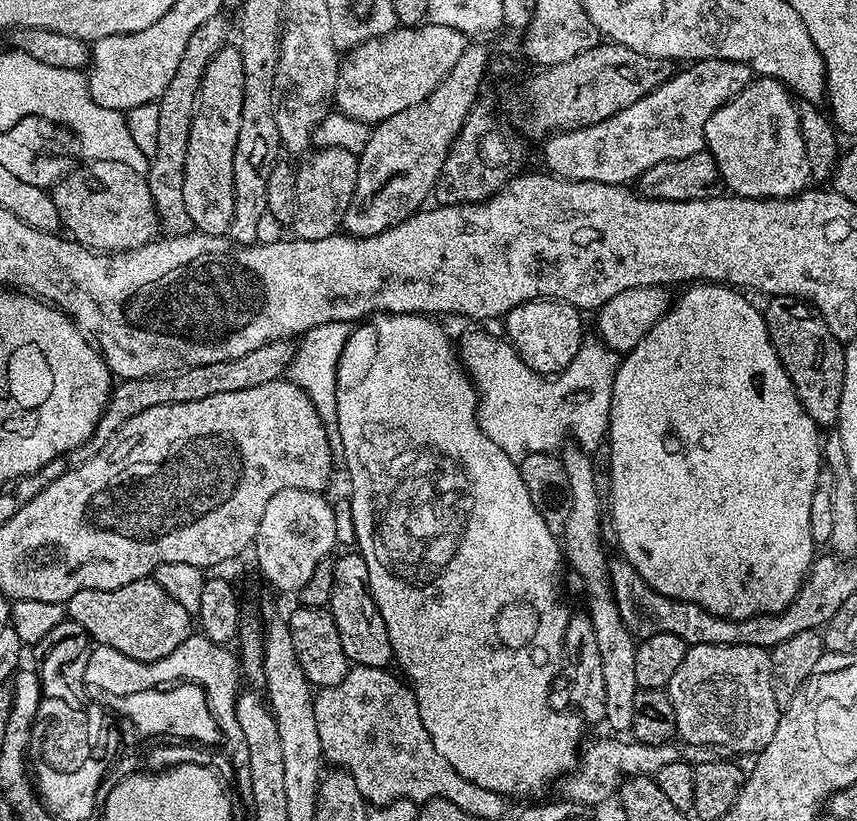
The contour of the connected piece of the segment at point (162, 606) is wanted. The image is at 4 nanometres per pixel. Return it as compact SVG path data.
M152 578L135 580L126 586L118 586L118 590L78 590L78 594L66 601L66 616L78 622L97 645L105 644L114 650L122 650L127 656L149 662L161 660L166 654L178 650L178 646L182 646L182 642L194 632L193 613L174 602L174 598L170 598L170 594L166 594L166 590L162 590Z

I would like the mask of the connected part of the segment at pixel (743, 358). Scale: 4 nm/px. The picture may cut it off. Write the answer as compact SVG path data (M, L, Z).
M696 282L691 286L685 287L681 292L684 293L682 293L677 300L675 297L675 299L671 301L668 311L664 313L664 317L640 339L638 346L634 346L632 351L627 353L627 355L619 361L616 377L614 378L614 390L612 391L612 401L610 402L610 422L608 423L606 442L610 446L610 478L612 479L610 503L612 503L612 528L616 531L617 542L620 543L619 555L623 557L623 559L628 560L630 566L634 566L634 570L638 570L638 574L642 574L644 581L654 590L658 590L658 594L666 594L670 598L681 600L682 602L694 602L698 606L710 610L710 614L718 614L719 616L730 618L731 620L741 620L742 618L750 618L751 616L784 612L786 606L790 606L790 602L794 602L798 590L804 585L804 579L808 577L808 569L812 567L813 559L818 552L818 545L813 542L812 535L810 534L810 502L814 498L816 483L822 471L822 432L814 422L814 418L810 418L810 414L806 414L806 410L802 406L798 394L792 388L790 378L786 374L786 370L782 366L782 362L778 358L778 354L770 342L770 334L766 330L763 311L761 311L759 307L755 308L755 306L744 297L747 295L745 295L743 291L737 290L735 287L727 284Z

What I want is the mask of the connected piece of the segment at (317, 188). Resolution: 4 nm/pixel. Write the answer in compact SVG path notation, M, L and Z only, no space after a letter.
M329 146L317 149L310 162L297 167L296 208L291 229L297 239L317 241L335 235L343 225L346 210L357 186L357 155Z

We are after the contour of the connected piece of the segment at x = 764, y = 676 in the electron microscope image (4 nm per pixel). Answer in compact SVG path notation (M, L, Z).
M693 644L689 647L686 658L682 658L682 666L678 666L674 678L670 678L666 689L670 702L674 706L674 718L676 719L676 731L679 739L686 744L707 744L710 748L723 750L729 748L732 752L752 752L759 754L774 738L774 730L778 730L778 722L782 709L774 698L774 686L772 685L772 657L769 649L758 646L702 646Z

